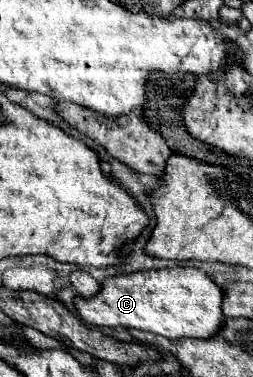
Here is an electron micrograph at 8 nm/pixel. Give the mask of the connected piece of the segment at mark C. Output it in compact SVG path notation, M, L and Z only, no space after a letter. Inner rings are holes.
M176 266L176 268L160 268L160 270L144 270L144 272L132 272L132 274L118 274L112 278L104 278L100 292L96 292L90 298L76 296L74 298L74 312L80 320L92 326L124 326L124 328L136 328L152 334L162 334L164 338L210 338L218 332L222 326L222 290L206 276L200 268L188 268L188 266Z

